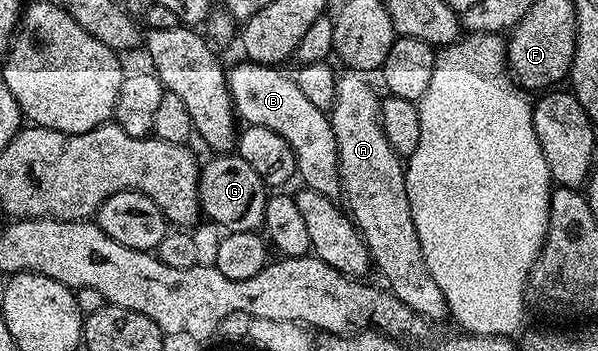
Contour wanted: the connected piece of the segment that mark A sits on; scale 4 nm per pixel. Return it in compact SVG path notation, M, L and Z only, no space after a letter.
M344 71L339 76L337 82L337 94L335 95L335 107L330 109L329 119L331 129L333 130L333 138L337 142L337 154L339 155L339 186L341 189L342 199L347 199L345 203L346 211L349 213L352 220L355 221L355 226L359 230L360 236L367 244L367 248L371 252L371 263L383 275L382 283L386 285L393 295L401 302L405 302L405 306L412 308L417 316L422 316L428 322L434 320L447 320L449 313L447 303L445 302L445 294L441 294L441 286L437 286L437 281L433 279L433 274L429 274L429 266L425 266L425 254L421 254L421 238L417 238L417 226L413 226L413 210L409 210L409 194L405 194L405 164L398 154L393 150L393 146L389 146L389 138L385 138L385 130L381 126L381 114L379 113L379 105L381 103L380 93L375 93L371 89L371 84L368 77L364 73L358 71Z

